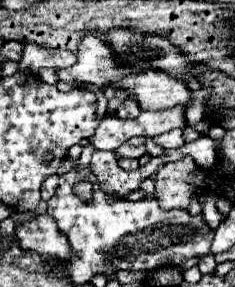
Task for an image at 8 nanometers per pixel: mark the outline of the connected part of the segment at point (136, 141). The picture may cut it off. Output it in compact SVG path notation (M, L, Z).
M138 136L138 138L130 138L130 140L126 140L118 150L116 150L116 154L118 156L124 156L124 158L140 158L144 152L146 152L146 138L142 138L142 136Z

